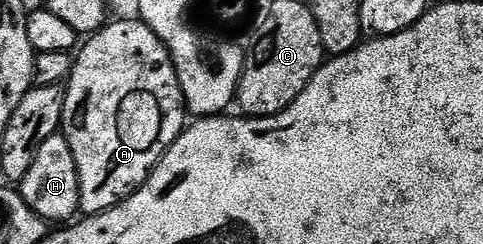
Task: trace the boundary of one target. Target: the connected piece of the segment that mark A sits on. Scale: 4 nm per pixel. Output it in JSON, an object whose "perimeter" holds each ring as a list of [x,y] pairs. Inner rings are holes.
{"perimeter":[[[112,20],[85,42],[88,43],[85,46],[83,43],[75,55],[72,75],[68,77],[63,91],[64,111],[60,130],[70,144],[70,152],[74,152],[74,164],[78,168],[80,214],[91,216],[125,202],[147,182],[162,155],[184,133],[186,107],[172,55],[164,47],[163,40],[145,22]]]}

